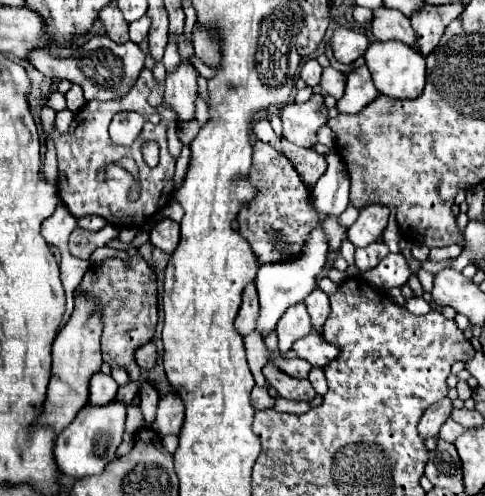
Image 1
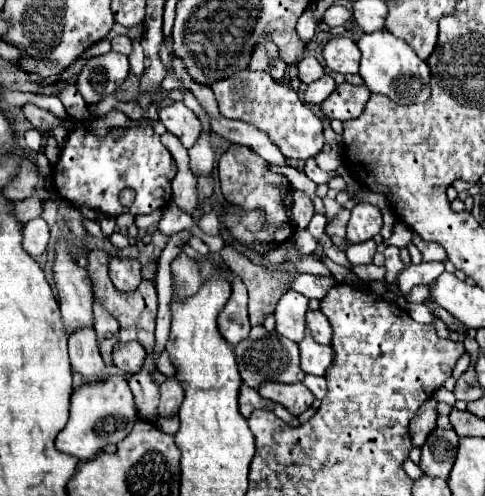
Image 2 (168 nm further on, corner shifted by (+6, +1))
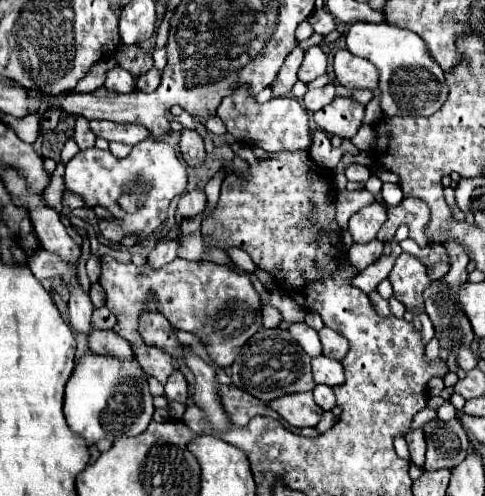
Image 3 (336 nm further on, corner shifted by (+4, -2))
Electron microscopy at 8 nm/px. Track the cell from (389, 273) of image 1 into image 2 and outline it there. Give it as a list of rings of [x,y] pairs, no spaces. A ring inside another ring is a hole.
[[[422,262],[422,264],[410,264],[396,276],[398,288],[408,294],[413,286],[430,286],[436,276],[444,272],[444,262]]]

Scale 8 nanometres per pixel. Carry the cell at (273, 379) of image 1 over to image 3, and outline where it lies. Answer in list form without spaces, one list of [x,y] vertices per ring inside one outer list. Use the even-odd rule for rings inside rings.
[[[294,393],[294,395],[286,395],[280,399],[274,399],[268,403],[282,419],[286,419],[292,427],[316,427],[320,417],[322,417],[322,409],[316,405],[312,393]]]

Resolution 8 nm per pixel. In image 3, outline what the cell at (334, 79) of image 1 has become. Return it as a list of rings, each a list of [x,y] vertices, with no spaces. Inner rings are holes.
[[[328,83],[322,89],[308,89],[308,93],[304,95],[304,107],[312,113],[316,113],[318,109],[322,109],[324,105],[328,105],[332,99],[336,97],[334,93],[334,85]]]

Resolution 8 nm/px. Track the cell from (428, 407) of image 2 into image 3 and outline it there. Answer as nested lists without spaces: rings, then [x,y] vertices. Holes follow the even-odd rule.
[[[422,429],[416,431],[408,431],[406,433],[406,441],[410,447],[410,463],[424,469],[424,453],[426,453],[426,443],[422,437]]]

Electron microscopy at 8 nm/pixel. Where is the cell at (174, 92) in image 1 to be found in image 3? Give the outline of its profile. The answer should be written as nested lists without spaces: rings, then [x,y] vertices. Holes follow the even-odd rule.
[[[184,129],[180,137],[180,157],[186,161],[188,167],[202,167],[206,161],[204,141],[194,129]]]

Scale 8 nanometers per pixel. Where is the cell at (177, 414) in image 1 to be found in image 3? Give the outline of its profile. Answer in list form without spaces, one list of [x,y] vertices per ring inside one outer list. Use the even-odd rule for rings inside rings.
[[[174,371],[168,377],[164,389],[166,389],[166,397],[168,399],[178,401],[178,403],[186,403],[188,401],[188,383],[186,383],[186,379],[184,379],[184,375],[180,371]]]

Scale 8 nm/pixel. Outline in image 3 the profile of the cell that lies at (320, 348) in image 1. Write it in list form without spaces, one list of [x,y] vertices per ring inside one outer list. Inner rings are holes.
[[[316,357],[312,359],[312,373],[314,381],[328,385],[328,387],[338,387],[344,383],[344,367],[340,361],[328,359],[328,357]]]

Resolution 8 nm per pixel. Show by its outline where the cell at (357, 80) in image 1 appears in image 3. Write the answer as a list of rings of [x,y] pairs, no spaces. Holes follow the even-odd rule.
[[[336,97],[332,103],[314,113],[314,121],[318,129],[328,135],[338,135],[342,139],[350,139],[358,133],[364,119],[364,107],[346,97]]]

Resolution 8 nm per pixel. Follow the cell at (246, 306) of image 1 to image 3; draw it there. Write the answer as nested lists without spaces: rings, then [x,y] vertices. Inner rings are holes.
[[[110,255],[102,257],[100,261],[100,285],[106,291],[106,307],[116,315],[114,333],[130,343],[144,371],[156,377],[160,383],[168,379],[172,367],[176,369],[178,363],[158,347],[146,345],[142,335],[138,333],[138,319],[144,311],[148,311],[146,303],[152,295],[158,303],[156,311],[160,311],[172,323],[172,327],[200,337],[212,361],[222,369],[234,363],[234,357],[238,355],[242,345],[262,327],[262,301],[252,281],[246,275],[234,273],[224,265],[174,259],[172,263],[154,269],[150,265],[138,267],[134,263],[122,263]]]

